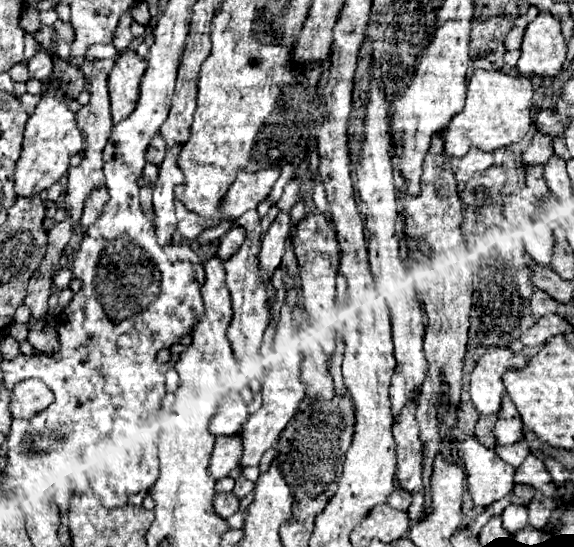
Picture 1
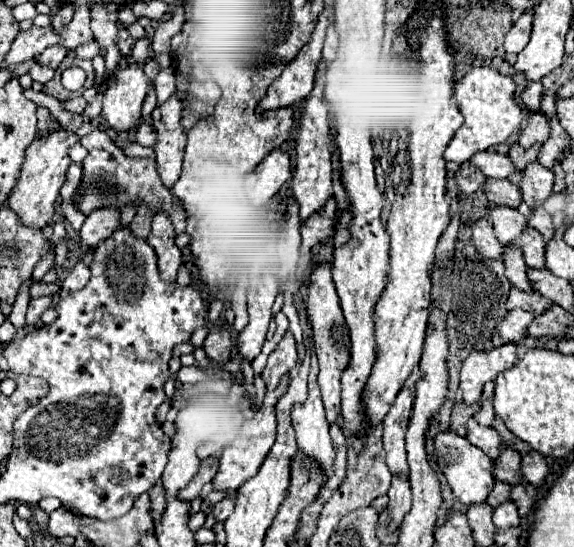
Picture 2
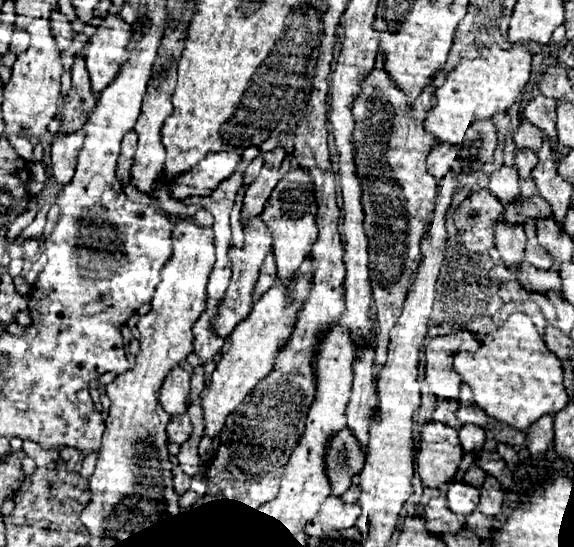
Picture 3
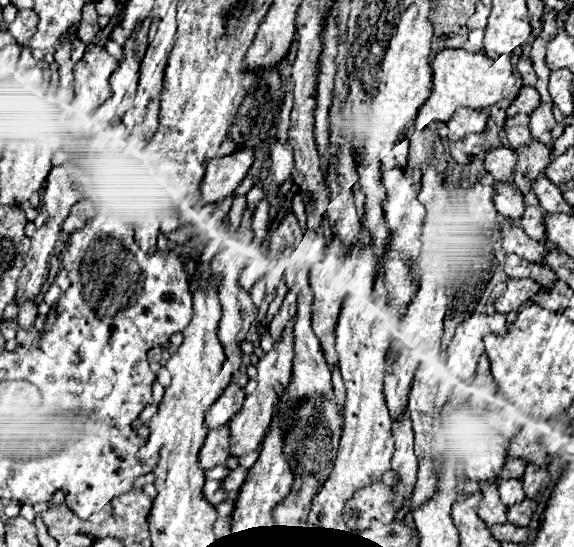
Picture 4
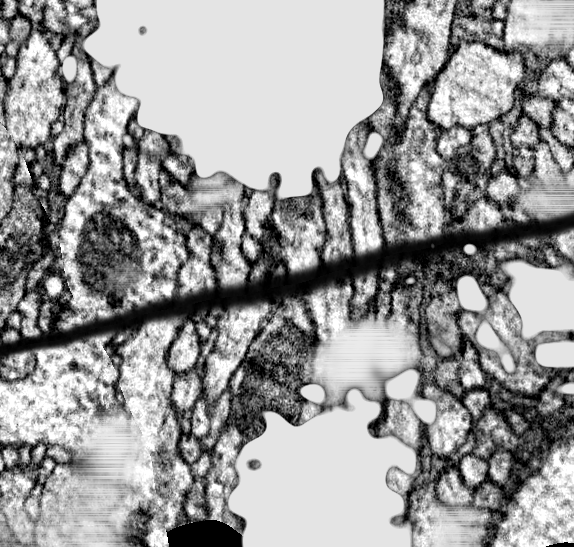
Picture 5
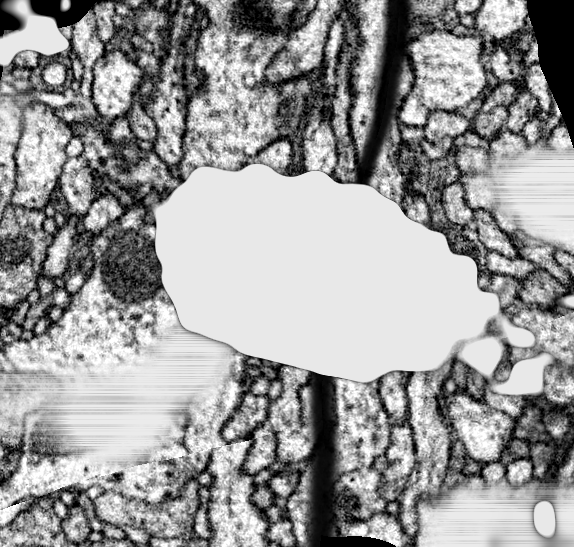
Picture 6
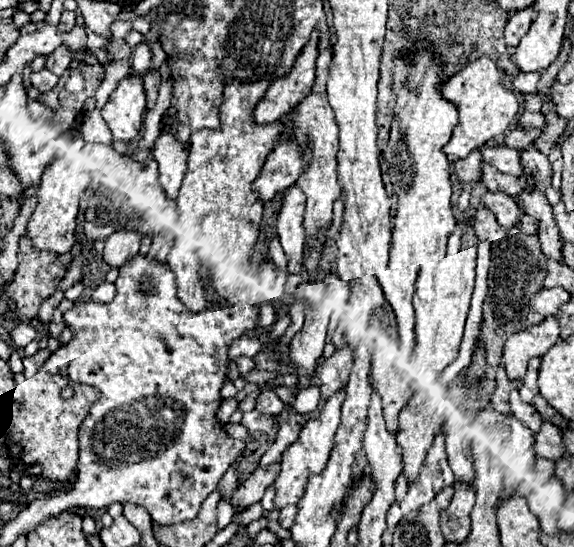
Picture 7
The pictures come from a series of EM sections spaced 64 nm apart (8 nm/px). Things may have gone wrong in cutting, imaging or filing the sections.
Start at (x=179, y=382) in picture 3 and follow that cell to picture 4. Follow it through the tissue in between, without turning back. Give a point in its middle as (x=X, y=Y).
(x=230, y=404)

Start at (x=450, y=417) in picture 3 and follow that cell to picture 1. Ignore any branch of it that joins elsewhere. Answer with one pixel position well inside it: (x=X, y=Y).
(x=484, y=433)

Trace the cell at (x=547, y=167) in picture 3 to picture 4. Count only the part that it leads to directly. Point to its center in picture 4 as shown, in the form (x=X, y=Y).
(x=543, y=122)

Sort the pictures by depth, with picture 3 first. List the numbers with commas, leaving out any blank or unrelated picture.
3, 5, 1, 4, 6, 2, 7

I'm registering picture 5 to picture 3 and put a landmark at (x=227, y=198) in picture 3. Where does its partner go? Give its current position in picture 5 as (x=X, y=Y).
(x=236, y=192)

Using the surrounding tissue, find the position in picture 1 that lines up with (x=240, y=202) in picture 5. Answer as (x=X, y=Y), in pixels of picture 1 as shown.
(x=260, y=229)

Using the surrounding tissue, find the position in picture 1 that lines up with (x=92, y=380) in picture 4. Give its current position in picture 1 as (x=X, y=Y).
(x=102, y=381)

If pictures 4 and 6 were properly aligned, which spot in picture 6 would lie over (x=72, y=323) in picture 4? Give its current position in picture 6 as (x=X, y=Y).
(x=94, y=313)

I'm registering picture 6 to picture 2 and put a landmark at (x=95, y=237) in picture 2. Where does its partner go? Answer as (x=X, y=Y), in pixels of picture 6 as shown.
(x=98, y=232)

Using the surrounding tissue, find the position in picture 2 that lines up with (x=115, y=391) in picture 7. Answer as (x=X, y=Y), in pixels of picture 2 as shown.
(x=54, y=385)

